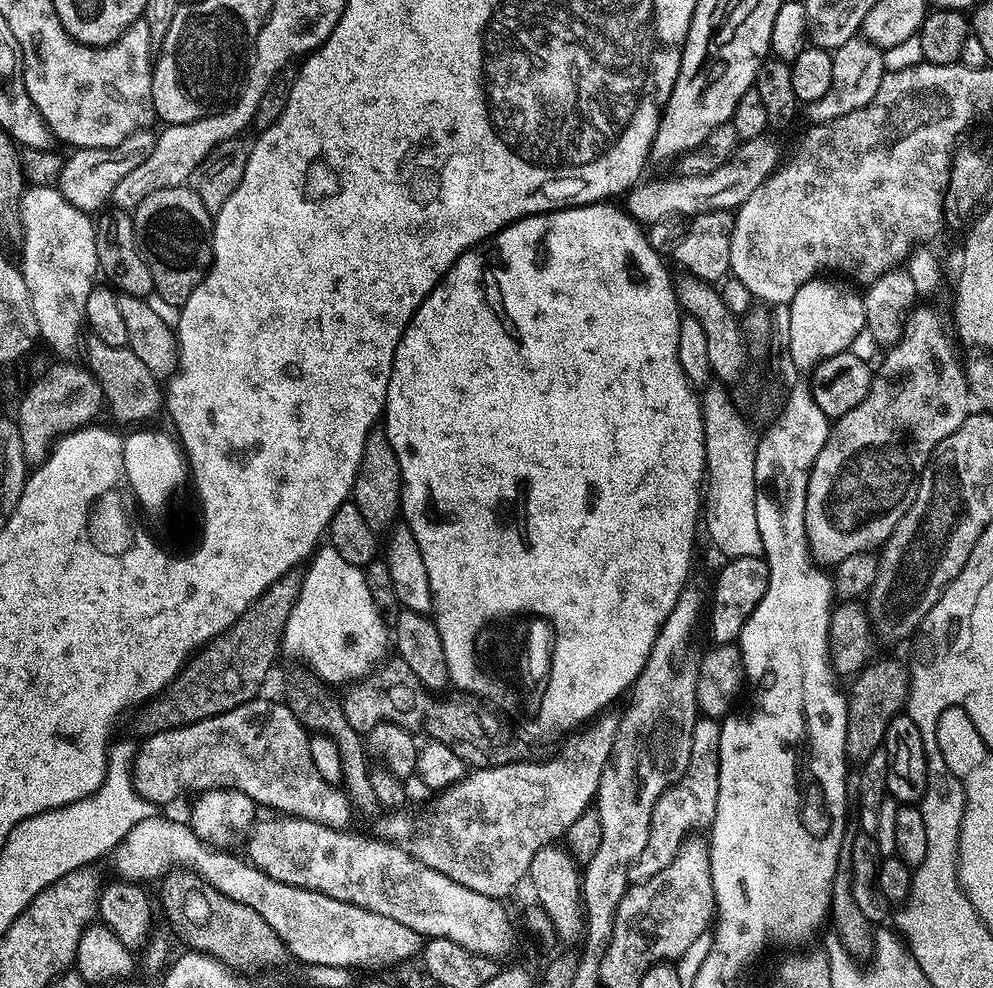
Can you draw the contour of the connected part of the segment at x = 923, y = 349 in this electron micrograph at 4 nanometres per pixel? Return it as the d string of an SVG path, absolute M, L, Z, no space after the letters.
M913 308L901 340L883 356L884 365L875 369L868 397L829 427L826 446L822 446L822 454L808 471L806 538L812 559L820 566L835 566L850 554L872 552L883 546L914 502L916 485L932 451L970 414L968 377L956 361L956 352L934 309Z

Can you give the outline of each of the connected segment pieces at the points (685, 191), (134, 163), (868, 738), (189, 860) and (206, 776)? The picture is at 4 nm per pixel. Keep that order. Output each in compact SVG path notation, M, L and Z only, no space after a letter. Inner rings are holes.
M767 135L758 138L750 138L737 143L735 152L732 157L718 170L710 170L701 176L681 176L673 174L665 180L648 180L636 185L635 188L629 188L626 193L626 211L637 224L647 226L658 222L658 218L667 216L683 216L691 218L709 212L710 210L735 210L740 207L771 172L776 171L781 163L782 155L776 149L776 144L768 140Z
M141 130L130 134L118 146L113 148L78 148L64 162L62 174L56 186L76 209L92 214L101 211L114 195L116 186L129 172L146 161L154 150L156 136L151 131ZM151 133L151 134L150 134Z
M880 660L869 663L860 669L851 681L852 692L848 697L848 721L846 722L846 746L844 752L848 763L852 766L863 766L874 754L874 750L882 747L886 726L895 716L905 711L908 702L908 678L910 672L896 660Z
M157 814L146 817L138 822L122 838L122 842L111 853L110 860L116 863L116 872L121 881L129 884L147 885L147 880L159 881L175 866L183 866L193 870L203 877L206 882L214 886L226 898L234 898L234 902L242 902L242 906L250 906L270 925L270 930L278 934L278 938L286 949L289 957L297 956L301 965L321 964L322 966L338 966L349 970L356 968L380 968L383 964L400 964L412 955L419 953L422 948L422 937L410 926L402 926L402 922L394 922L394 918L386 918L382 914L374 914L362 906L354 906L350 902L342 902L338 898L330 898L321 892L312 892L309 888L290 886L286 882L278 882L270 878L255 864L249 862L243 855L233 854L228 850L210 848L197 838L194 830L184 821L171 820L168 816Z
M257 698L229 712L223 712L222 714L211 716L205 720L196 720L193 724L184 725L183 728L171 728L162 734L154 734L153 736L147 737L147 739L137 747L136 761L132 763L132 785L134 786L134 790L146 802L163 806L163 804L170 803L171 800L178 799L183 792L199 794L210 788L236 788L242 794L246 794L250 797L261 809L277 808L277 810L280 811L277 813L283 814L288 818L299 818L309 820L310 822L318 822L327 828L347 829L349 825L351 825L348 823L351 822L352 818L354 819L353 808L349 804L345 793L341 791L339 787L326 782L326 778L322 778L322 774L318 774L318 769L316 769L313 760L310 758L310 742L308 741L310 735L309 729L305 728L303 724L300 724L298 718L292 713L287 703L282 702L282 704L275 704L272 700L264 699L265 698Z

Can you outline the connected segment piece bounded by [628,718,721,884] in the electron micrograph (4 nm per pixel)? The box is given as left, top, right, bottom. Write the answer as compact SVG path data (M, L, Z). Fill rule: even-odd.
M697 719L694 726L694 746L690 766L686 766L682 778L678 778L678 782L671 784L654 806L646 847L642 849L642 854L638 854L638 858L634 858L628 871L628 878L632 884L641 884L643 880L654 878L658 870L666 870L666 866L674 862L674 854L684 845L684 841L693 830L702 827L705 829L716 817L720 777L720 725L719 719Z

